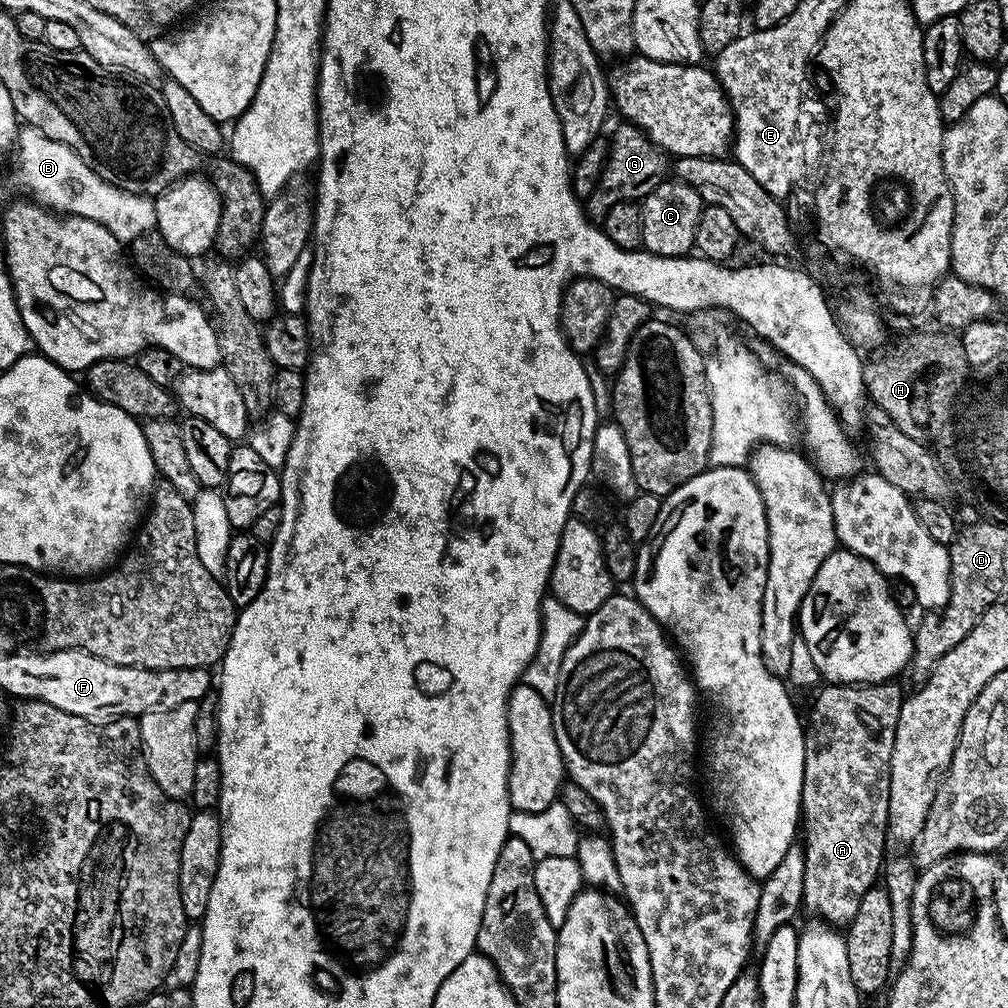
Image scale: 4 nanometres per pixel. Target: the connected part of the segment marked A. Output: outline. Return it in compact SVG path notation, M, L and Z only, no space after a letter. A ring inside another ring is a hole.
M893 681L869 685L823 685L806 718L805 772L800 819L806 862L803 907L825 924L846 926L858 914L858 902L881 879L890 810L890 758L904 690Z

